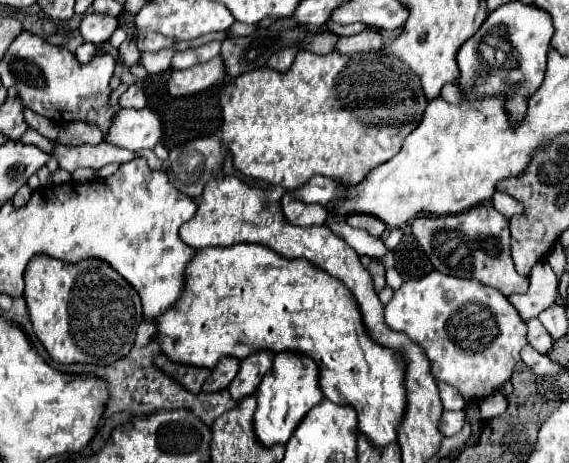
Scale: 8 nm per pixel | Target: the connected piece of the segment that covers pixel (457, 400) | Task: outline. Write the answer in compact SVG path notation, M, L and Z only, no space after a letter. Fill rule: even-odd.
M438 384L438 390L440 390L444 410L464 410L466 402L456 388L450 388L448 384Z

